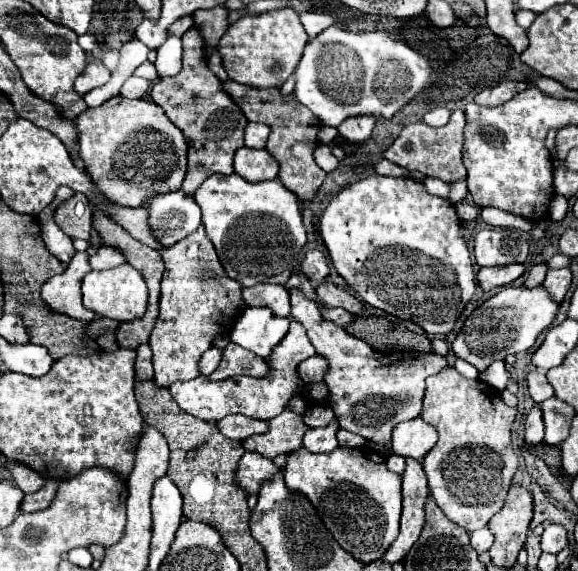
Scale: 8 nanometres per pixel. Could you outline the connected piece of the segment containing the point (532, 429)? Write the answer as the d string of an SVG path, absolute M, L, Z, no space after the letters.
M534 405L526 415L526 443L540 443L544 439L544 421L540 405Z

